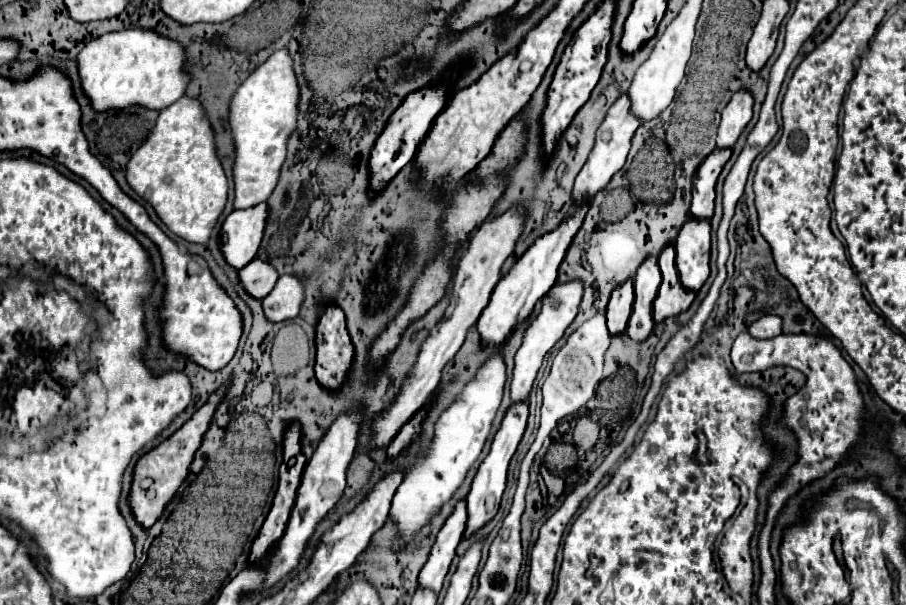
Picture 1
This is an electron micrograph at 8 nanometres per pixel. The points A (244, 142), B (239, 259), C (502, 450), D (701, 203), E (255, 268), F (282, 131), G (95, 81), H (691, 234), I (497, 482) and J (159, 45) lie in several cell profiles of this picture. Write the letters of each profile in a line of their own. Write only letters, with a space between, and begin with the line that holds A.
A F
B
C I
D
E
G J
H

